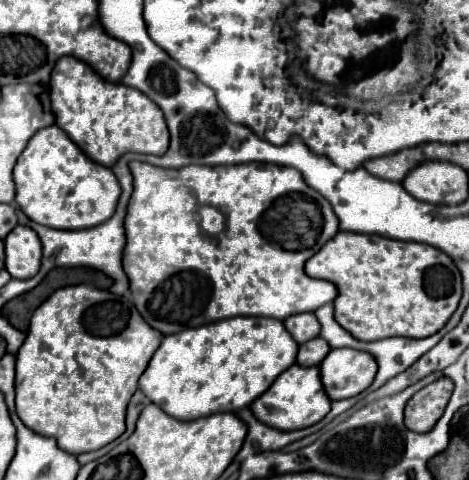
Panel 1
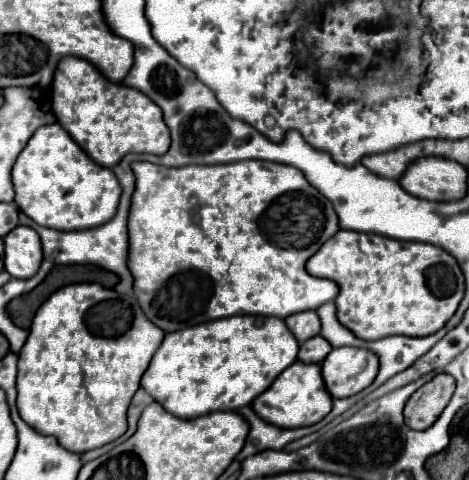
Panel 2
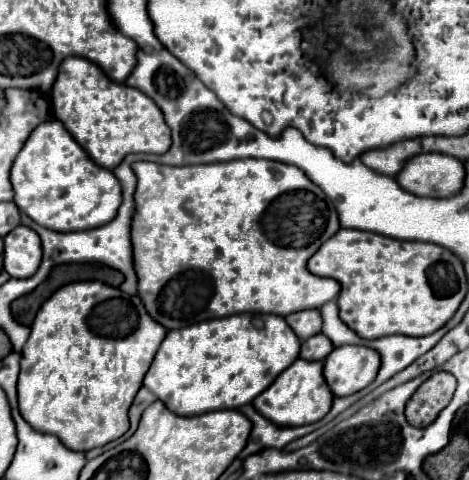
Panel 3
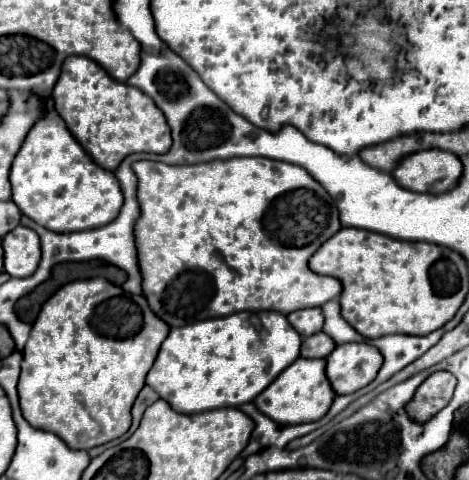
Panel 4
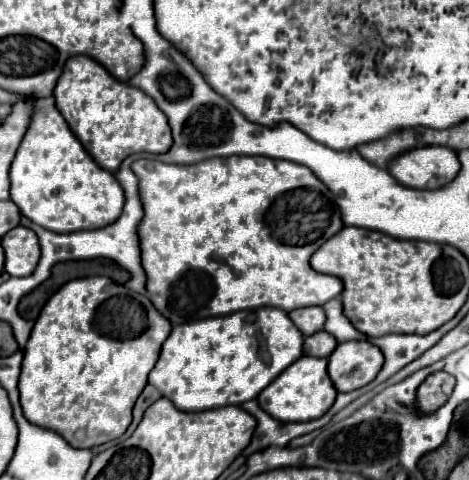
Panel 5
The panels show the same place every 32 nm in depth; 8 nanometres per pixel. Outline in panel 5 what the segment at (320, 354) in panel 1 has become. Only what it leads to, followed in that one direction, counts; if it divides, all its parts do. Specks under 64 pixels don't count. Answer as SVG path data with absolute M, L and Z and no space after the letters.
M320 330L320 332L304 338L304 352L302 354L304 356L316 356L316 358L328 358L334 348L336 348L334 336Z

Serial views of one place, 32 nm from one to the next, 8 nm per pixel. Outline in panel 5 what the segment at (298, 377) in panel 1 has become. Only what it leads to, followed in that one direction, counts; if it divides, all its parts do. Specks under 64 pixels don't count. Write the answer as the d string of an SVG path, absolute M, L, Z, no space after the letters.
M302 356L292 366L288 366L268 388L264 388L264 392L260 392L256 398L260 408L282 422L308 422L324 416L336 398L336 388L330 382L326 364L326 358Z

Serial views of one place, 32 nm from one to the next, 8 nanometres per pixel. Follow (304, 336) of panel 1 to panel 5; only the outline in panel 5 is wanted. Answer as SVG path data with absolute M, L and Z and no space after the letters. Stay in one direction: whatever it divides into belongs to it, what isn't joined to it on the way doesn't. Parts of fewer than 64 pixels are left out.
M308 306L308 308L298 308L298 310L292 310L288 314L288 318L292 318L292 322L296 324L296 328L304 334L304 336L310 336L312 332L318 332L324 328L324 310L320 306Z

